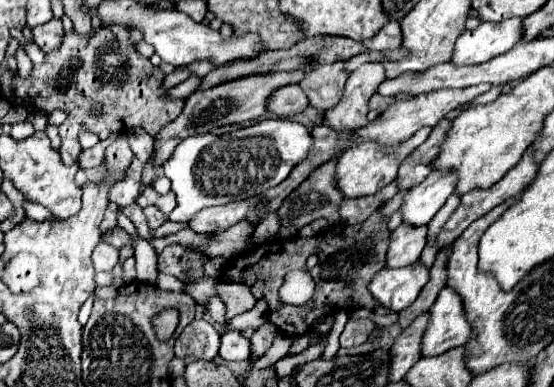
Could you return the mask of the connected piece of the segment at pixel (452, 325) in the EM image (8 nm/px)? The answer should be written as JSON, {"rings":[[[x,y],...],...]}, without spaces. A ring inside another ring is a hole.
{"rings":[[[443,288],[429,310],[431,322],[423,336],[423,358],[467,344],[471,338],[471,326],[463,316],[463,304],[455,290]]]}

